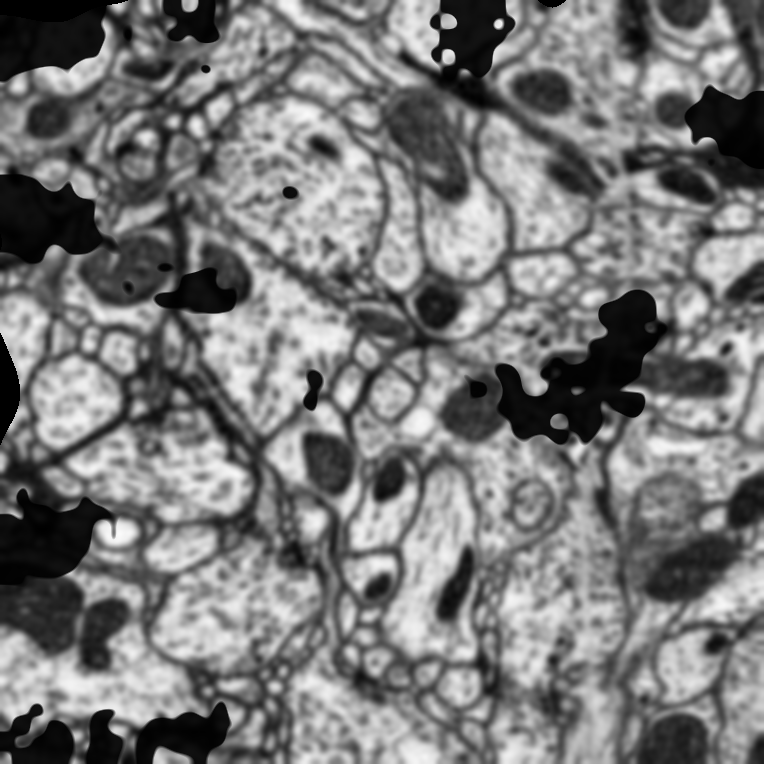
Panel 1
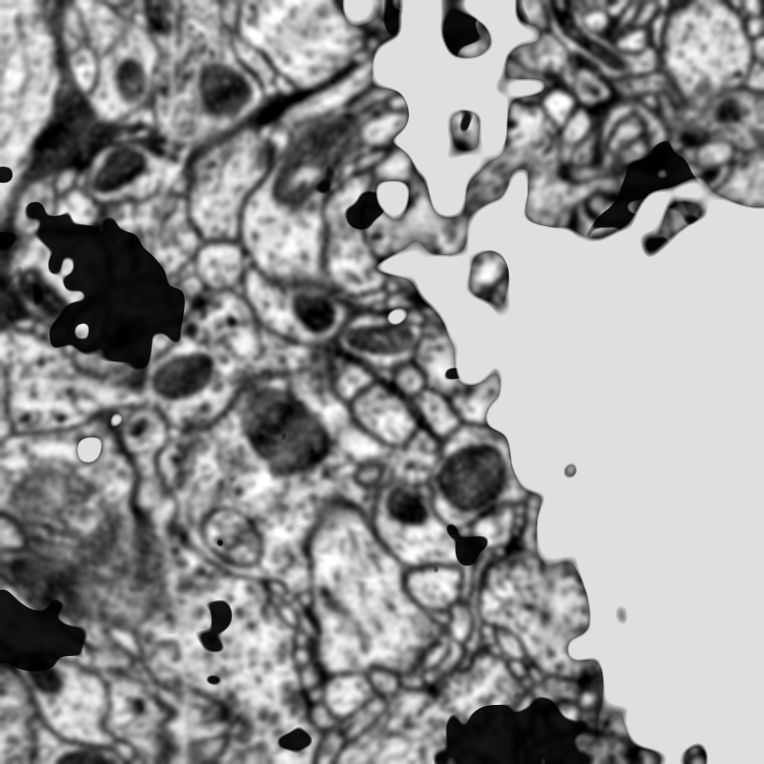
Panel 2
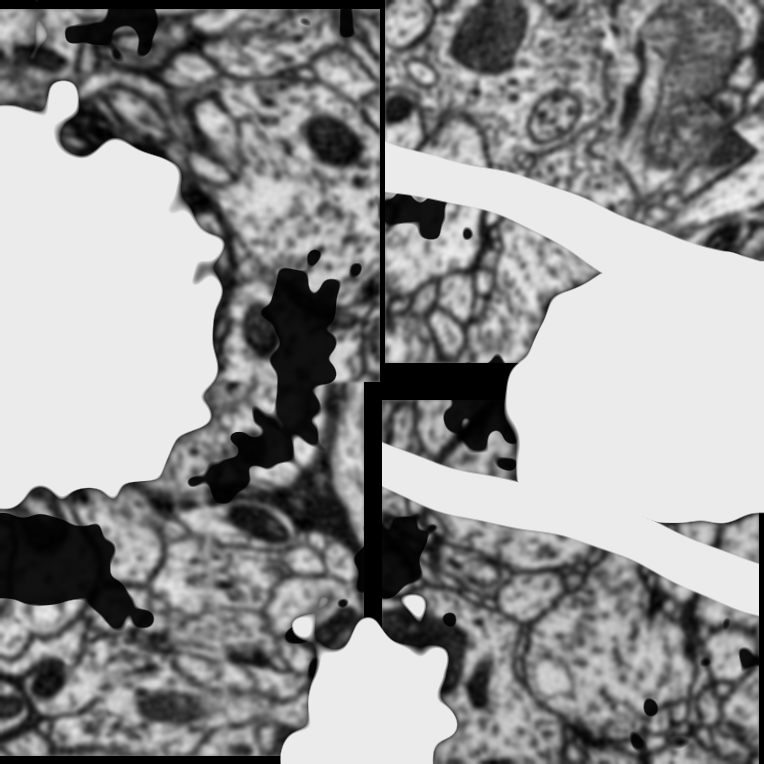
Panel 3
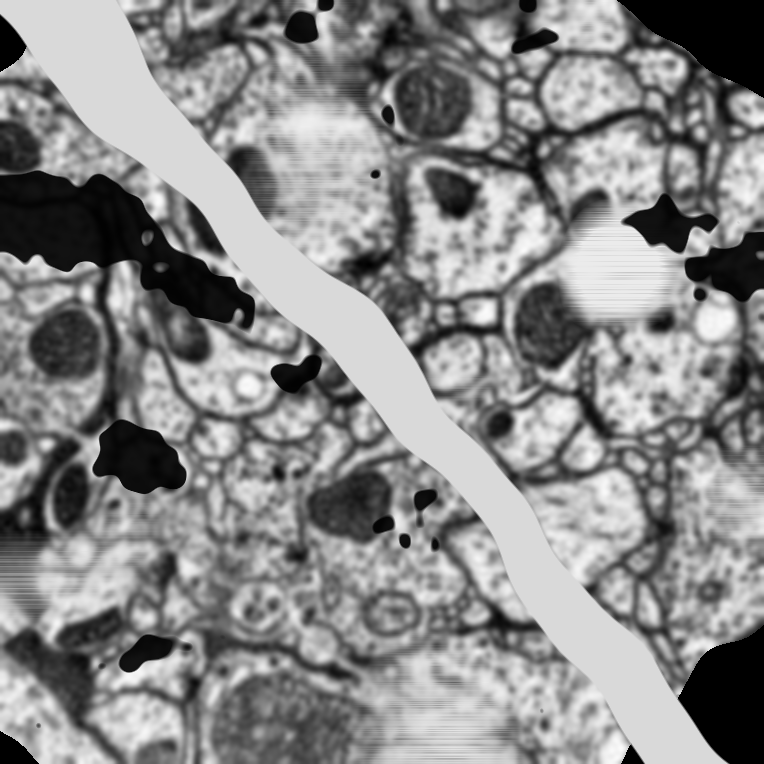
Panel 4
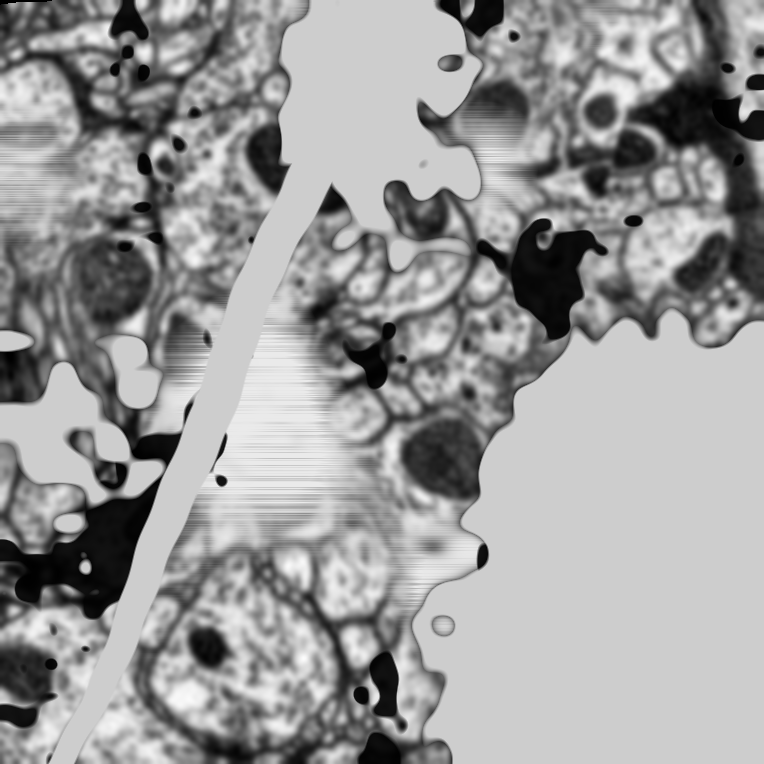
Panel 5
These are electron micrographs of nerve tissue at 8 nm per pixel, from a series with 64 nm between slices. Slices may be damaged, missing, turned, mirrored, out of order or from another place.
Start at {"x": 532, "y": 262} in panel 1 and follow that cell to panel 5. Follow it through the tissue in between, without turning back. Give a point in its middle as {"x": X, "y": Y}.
{"x": 489, "y": 272}

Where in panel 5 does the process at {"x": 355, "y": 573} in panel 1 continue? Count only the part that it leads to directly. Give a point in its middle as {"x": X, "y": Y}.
{"x": 356, "y": 647}

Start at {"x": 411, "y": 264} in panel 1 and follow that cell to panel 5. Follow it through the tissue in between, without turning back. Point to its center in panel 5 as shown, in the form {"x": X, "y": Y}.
{"x": 364, "y": 285}

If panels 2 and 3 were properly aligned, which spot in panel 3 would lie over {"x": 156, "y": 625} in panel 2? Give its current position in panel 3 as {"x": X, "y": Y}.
{"x": 625, "y": 187}

